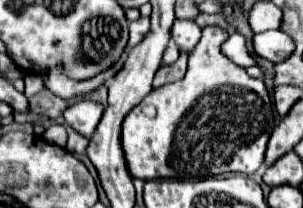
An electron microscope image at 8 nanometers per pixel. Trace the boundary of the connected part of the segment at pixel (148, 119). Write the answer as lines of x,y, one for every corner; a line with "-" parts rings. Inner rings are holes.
208,25
202,31
202,39
192,49
188,59
188,71
184,79
166,83
158,89
152,89
146,99
140,101
122,123
122,151
126,159
128,173
134,179
208,179
220,173
246,173
252,175
264,163
266,143
274,129
274,109
268,89
262,79
250,77
242,67
234,65
224,53
222,43
228,39
228,33
216,25
-
184,117
206,117
200,125
194,121
184,129

